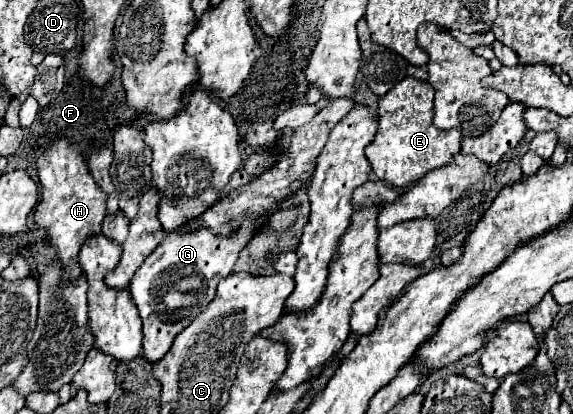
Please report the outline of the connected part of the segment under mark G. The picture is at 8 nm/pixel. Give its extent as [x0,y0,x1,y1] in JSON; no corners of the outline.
[128,212,258,364]

